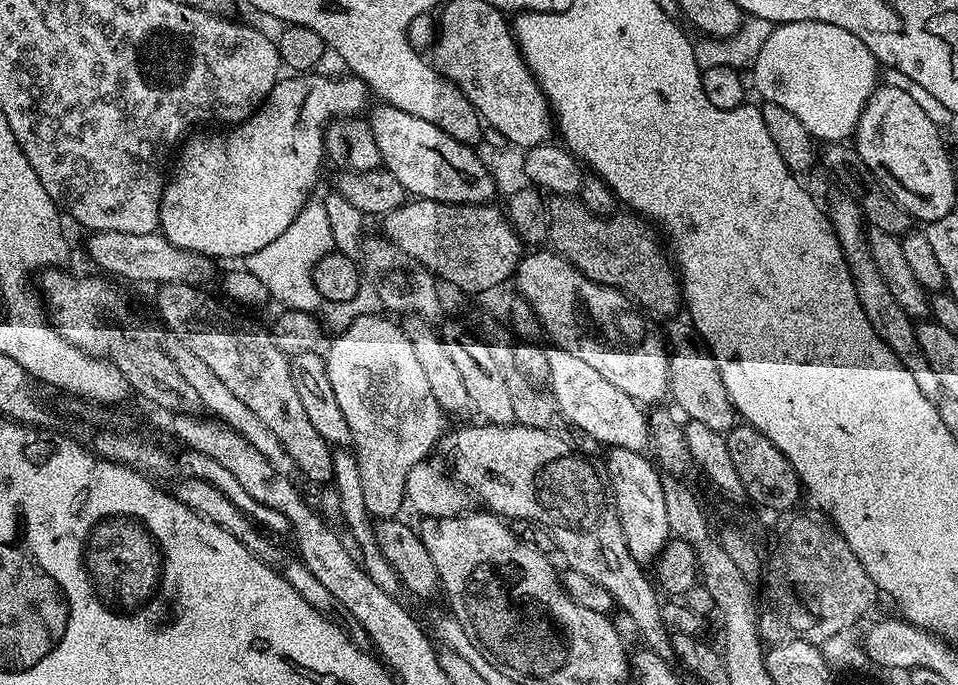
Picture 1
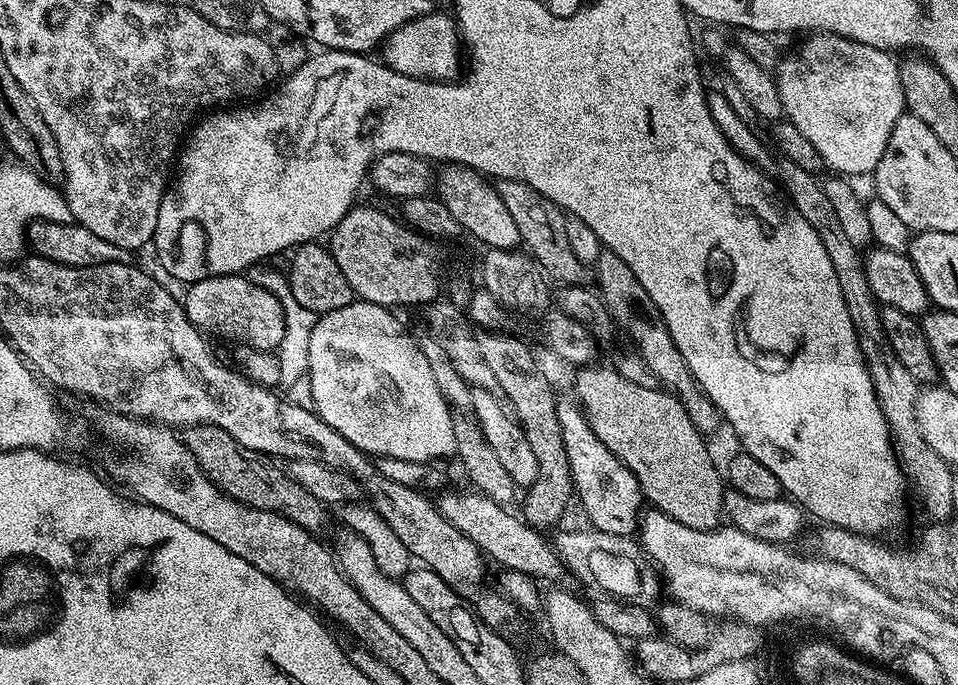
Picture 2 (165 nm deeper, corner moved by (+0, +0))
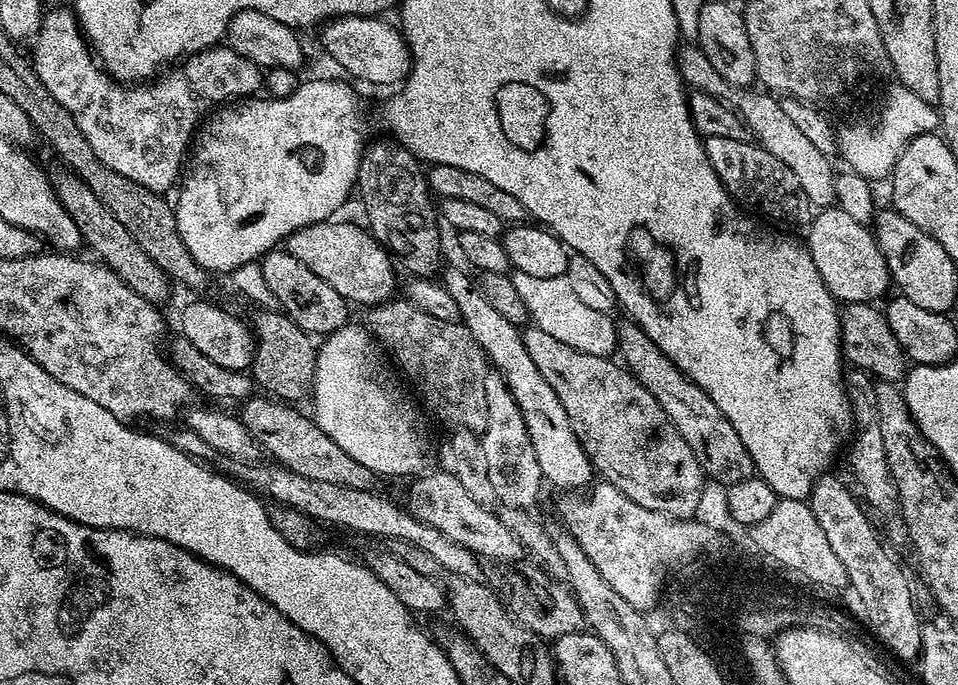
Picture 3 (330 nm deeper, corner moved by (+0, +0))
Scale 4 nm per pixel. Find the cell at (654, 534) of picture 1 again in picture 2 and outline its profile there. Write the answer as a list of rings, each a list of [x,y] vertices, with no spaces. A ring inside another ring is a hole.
[[[560,398],[556,404],[575,495],[578,502],[580,498],[580,504],[584,507],[589,522],[592,523],[589,525],[595,531],[605,532],[611,536],[632,536],[639,529],[642,509],[646,504],[638,478],[595,436],[580,404],[575,399]]]

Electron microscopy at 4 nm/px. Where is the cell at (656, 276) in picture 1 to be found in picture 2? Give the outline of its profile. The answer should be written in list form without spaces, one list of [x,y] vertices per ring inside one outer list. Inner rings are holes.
[[[496,180],[494,184],[496,193],[506,204],[506,211],[510,213],[510,219],[514,226],[518,226],[520,243],[526,249],[528,255],[536,259],[545,277],[553,285],[569,286],[583,285],[587,276],[590,276],[589,269],[574,254],[570,246],[570,238],[566,238],[566,213],[552,200],[548,200],[534,186],[526,186],[526,182],[517,180]]]

